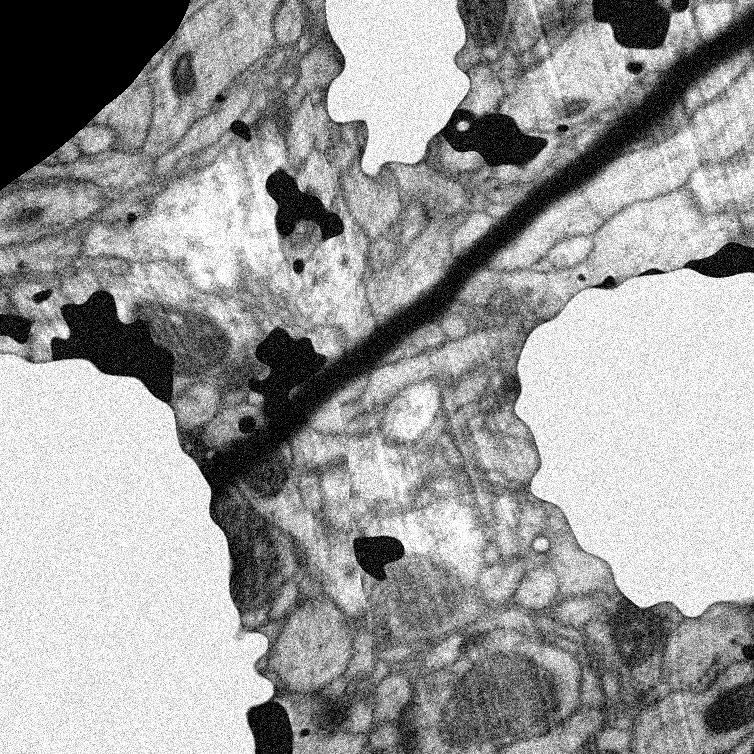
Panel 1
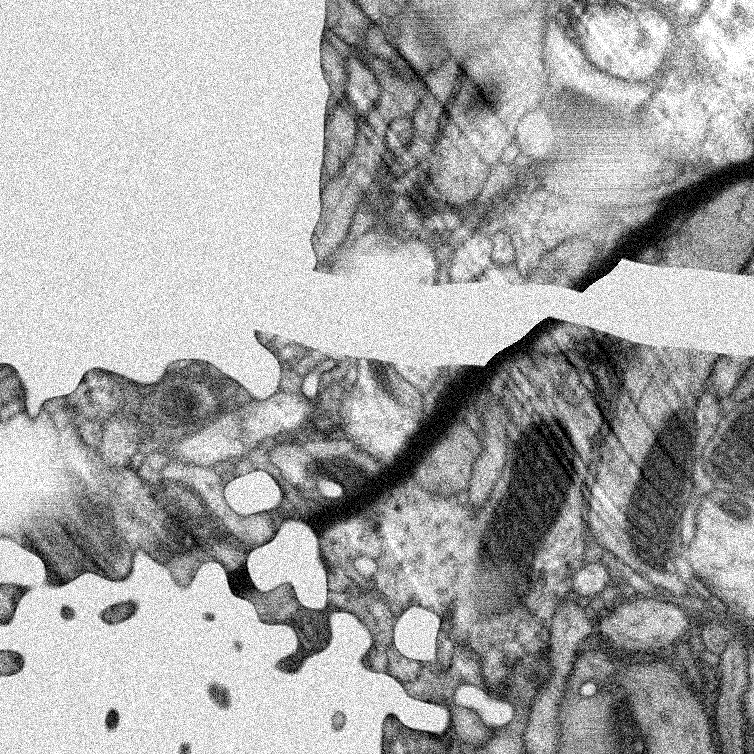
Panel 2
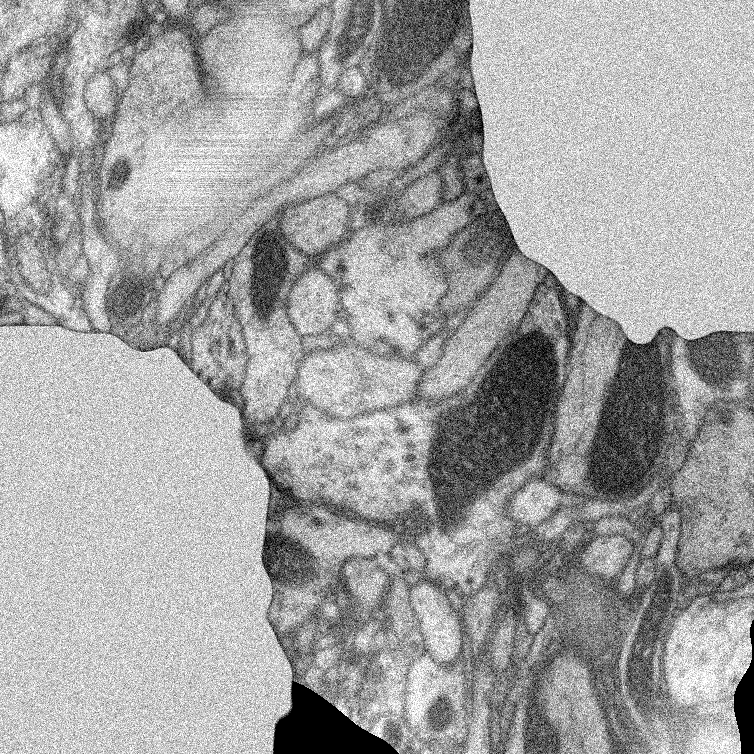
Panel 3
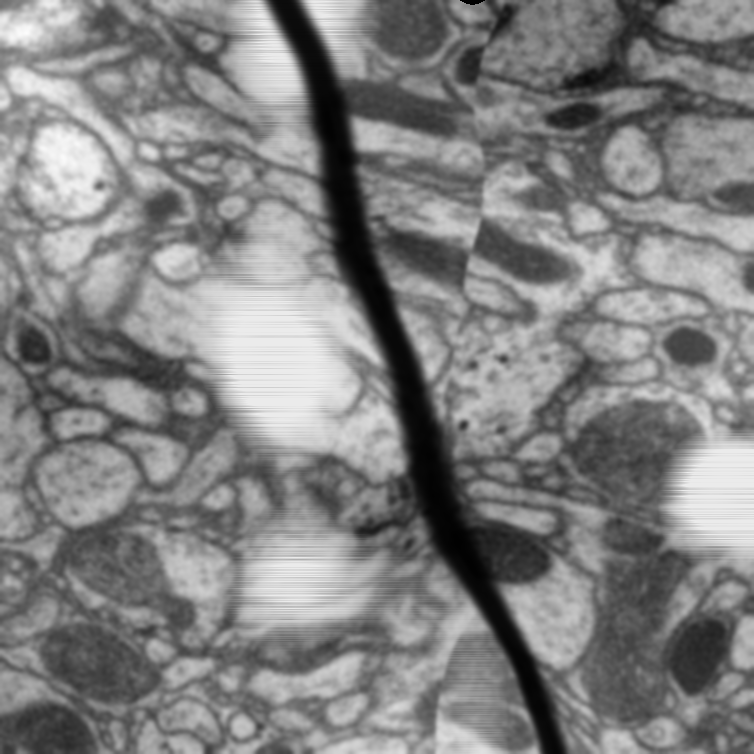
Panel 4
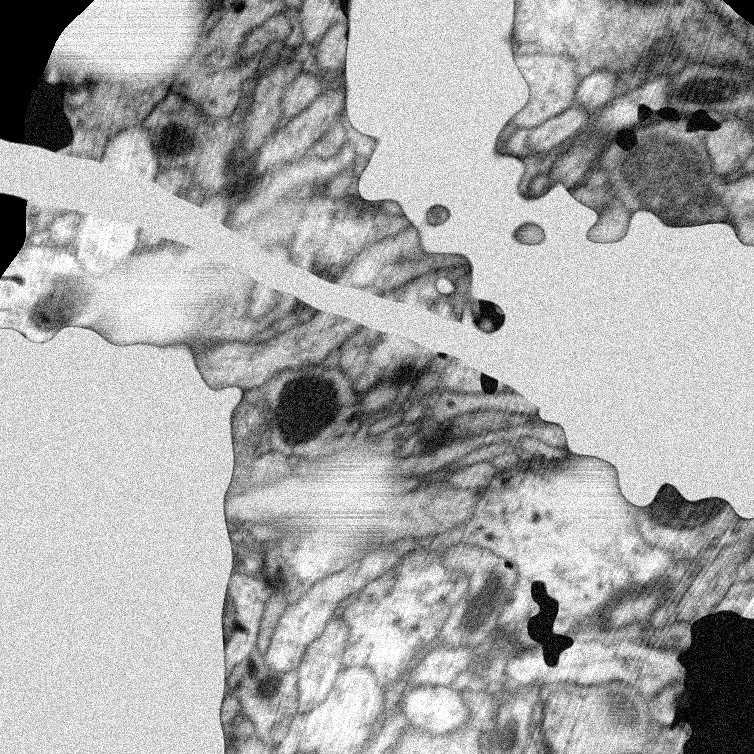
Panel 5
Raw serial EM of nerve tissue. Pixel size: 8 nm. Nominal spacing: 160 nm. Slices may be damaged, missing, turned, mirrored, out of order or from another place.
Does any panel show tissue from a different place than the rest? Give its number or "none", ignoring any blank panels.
none

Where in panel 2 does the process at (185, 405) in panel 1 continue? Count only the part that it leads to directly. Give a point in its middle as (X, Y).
(558, 279)

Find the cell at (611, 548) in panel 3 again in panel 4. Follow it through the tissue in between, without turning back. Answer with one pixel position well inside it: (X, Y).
(631, 163)

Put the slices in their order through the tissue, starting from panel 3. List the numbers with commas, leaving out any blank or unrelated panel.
3, 2, 4, 5, 1

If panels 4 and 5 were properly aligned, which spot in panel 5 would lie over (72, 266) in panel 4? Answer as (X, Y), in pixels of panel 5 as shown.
(710, 159)

